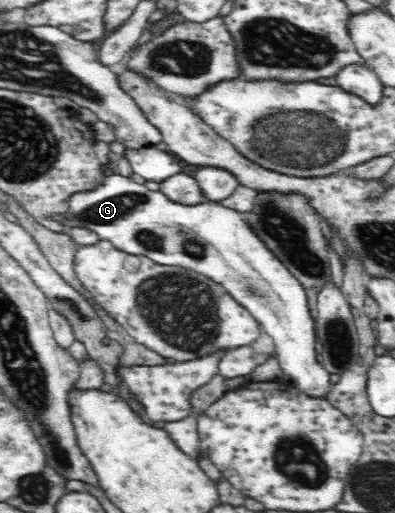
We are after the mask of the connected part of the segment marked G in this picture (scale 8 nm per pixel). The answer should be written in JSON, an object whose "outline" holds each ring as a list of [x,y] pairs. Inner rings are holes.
{"outline":[[[115,172],[105,176],[104,182],[89,191],[75,192],[66,202],[67,211],[58,216],[58,221],[63,224],[63,232],[70,233],[72,228],[85,228],[99,236],[99,240],[109,240],[118,250],[133,255],[150,256],[158,258],[154,262],[168,266],[186,266],[198,270],[204,276],[224,284],[232,296],[246,306],[253,319],[260,322],[266,332],[274,338],[278,361],[284,374],[296,384],[297,390],[306,395],[324,397],[331,389],[330,375],[317,356],[315,318],[307,302],[307,293],[299,280],[286,268],[278,257],[268,250],[258,236],[248,228],[244,222],[243,213],[236,209],[226,208],[216,201],[206,200],[202,204],[185,205],[174,200],[164,198],[162,191],[152,191],[146,185],[138,184],[134,180],[120,176]]]}

